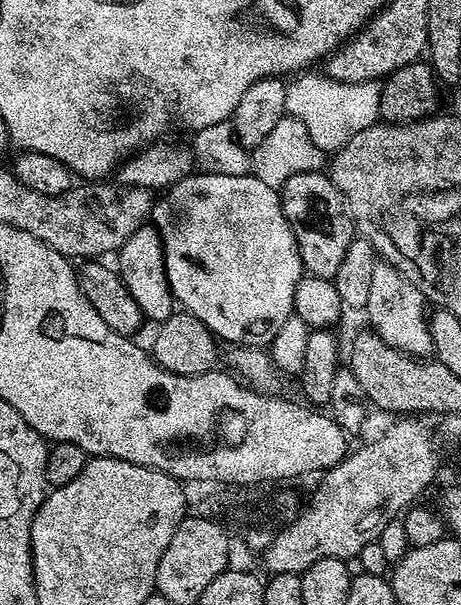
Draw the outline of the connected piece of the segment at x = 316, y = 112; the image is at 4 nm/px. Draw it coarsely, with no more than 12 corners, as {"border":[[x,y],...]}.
{"border":[[302,72],[285,111],[315,147],[342,149],[378,124],[381,85]]}

